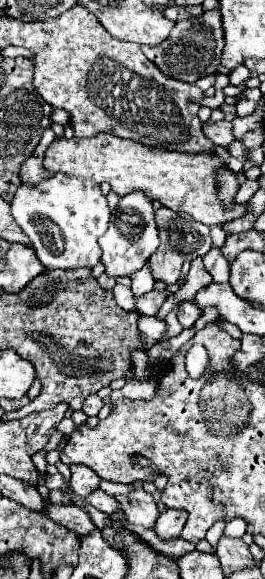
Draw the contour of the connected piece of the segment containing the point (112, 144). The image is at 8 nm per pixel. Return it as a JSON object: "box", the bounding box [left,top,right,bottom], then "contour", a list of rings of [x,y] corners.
{"box":[43,133,247,225],"contour":[[[97,133],[83,139],[55,137],[43,155],[43,167],[51,173],[65,173],[71,177],[93,179],[97,183],[109,183],[111,189],[121,197],[133,189],[141,189],[151,201],[159,201],[161,205],[179,213],[189,213],[195,221],[205,225],[223,225],[247,211],[245,205],[235,203],[233,207],[225,207],[221,201],[217,201],[215,169],[221,165],[225,165],[225,161],[219,157],[173,153],[147,147],[131,139],[121,139],[111,133]]]}

